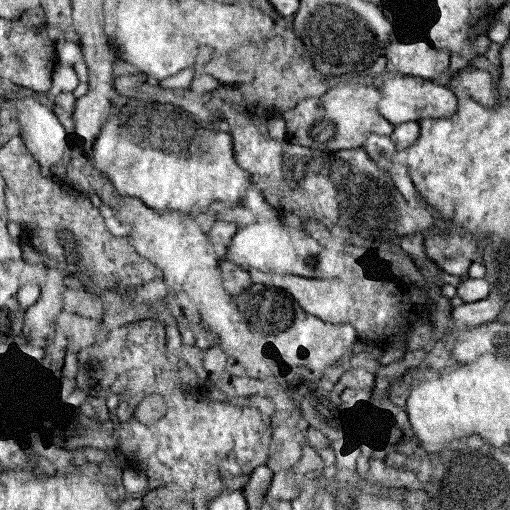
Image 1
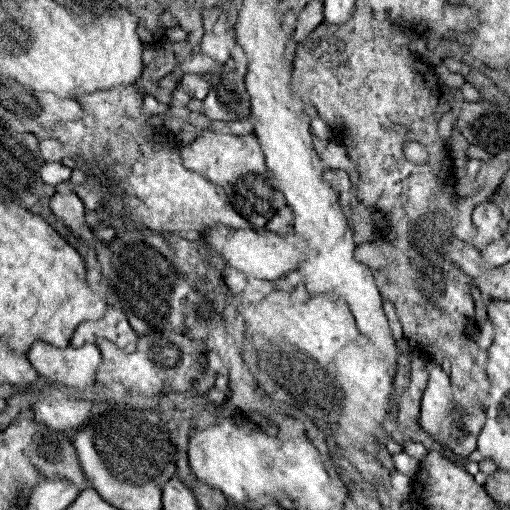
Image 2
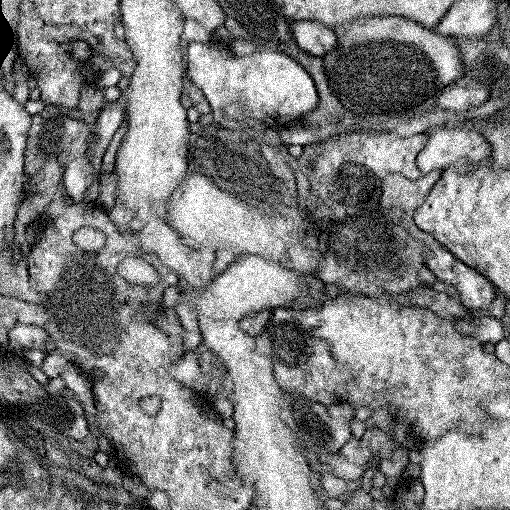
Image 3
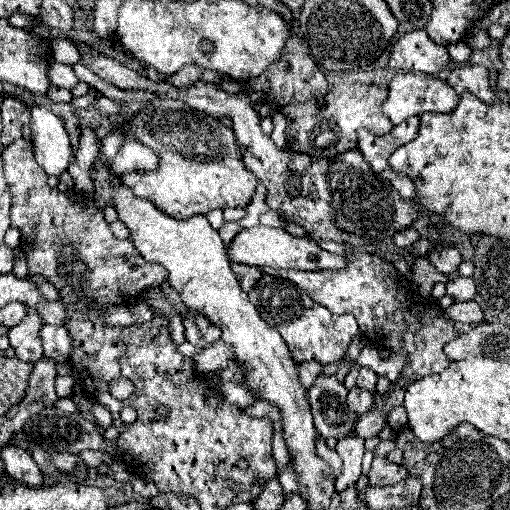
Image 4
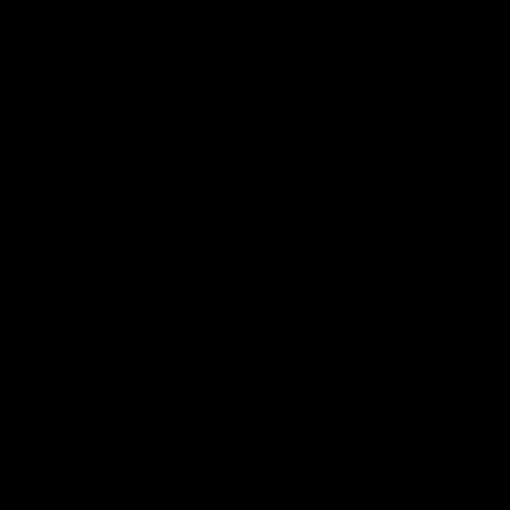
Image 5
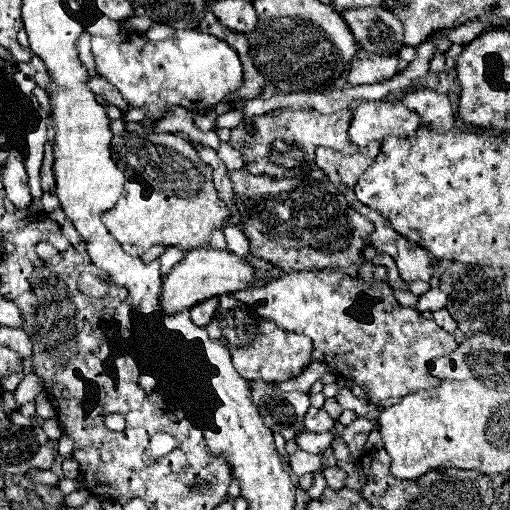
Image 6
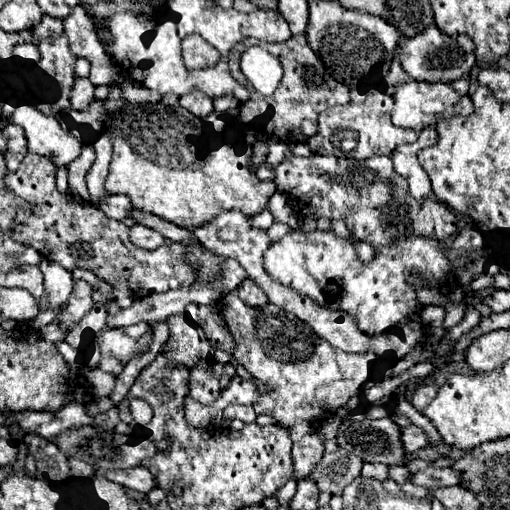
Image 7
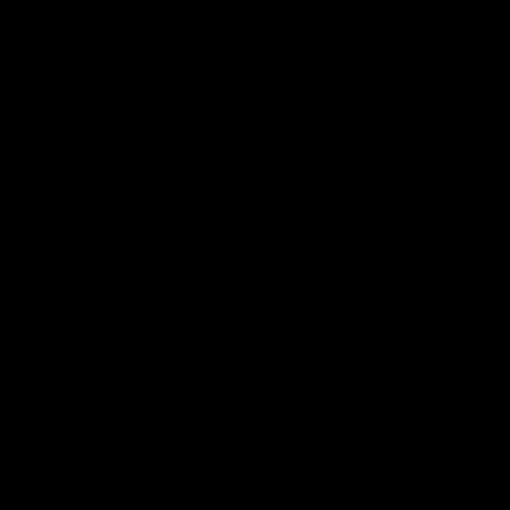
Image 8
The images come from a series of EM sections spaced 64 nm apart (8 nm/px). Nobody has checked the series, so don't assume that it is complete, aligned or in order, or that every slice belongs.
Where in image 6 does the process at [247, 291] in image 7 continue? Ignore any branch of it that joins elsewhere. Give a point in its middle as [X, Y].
[202, 313]

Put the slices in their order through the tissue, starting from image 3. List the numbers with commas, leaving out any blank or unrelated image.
3, 6, 2, 4, 1, 7

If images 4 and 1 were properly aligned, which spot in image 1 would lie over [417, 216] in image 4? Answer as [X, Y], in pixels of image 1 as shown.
[422, 221]

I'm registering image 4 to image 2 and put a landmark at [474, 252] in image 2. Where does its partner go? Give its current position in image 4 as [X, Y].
[30, 314]

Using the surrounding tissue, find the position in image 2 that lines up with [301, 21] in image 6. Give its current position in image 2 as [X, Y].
[119, 477]

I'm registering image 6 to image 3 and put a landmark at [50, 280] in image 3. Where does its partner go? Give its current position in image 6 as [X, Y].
[21, 298]

